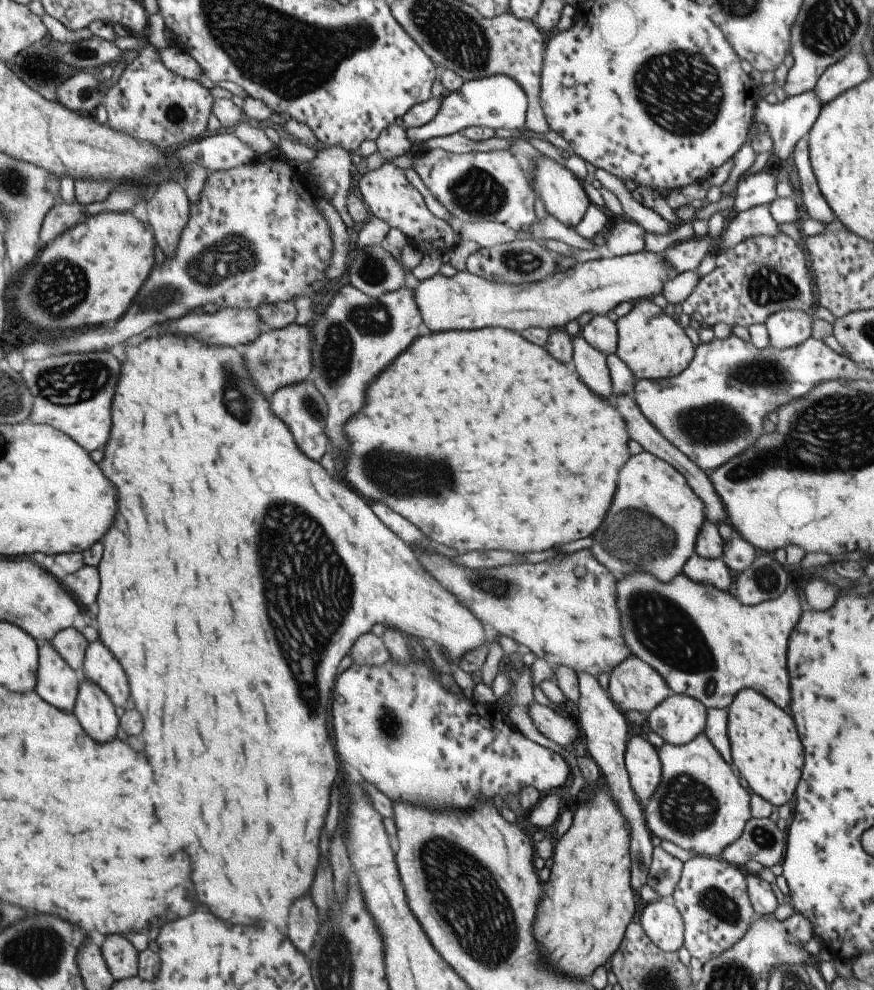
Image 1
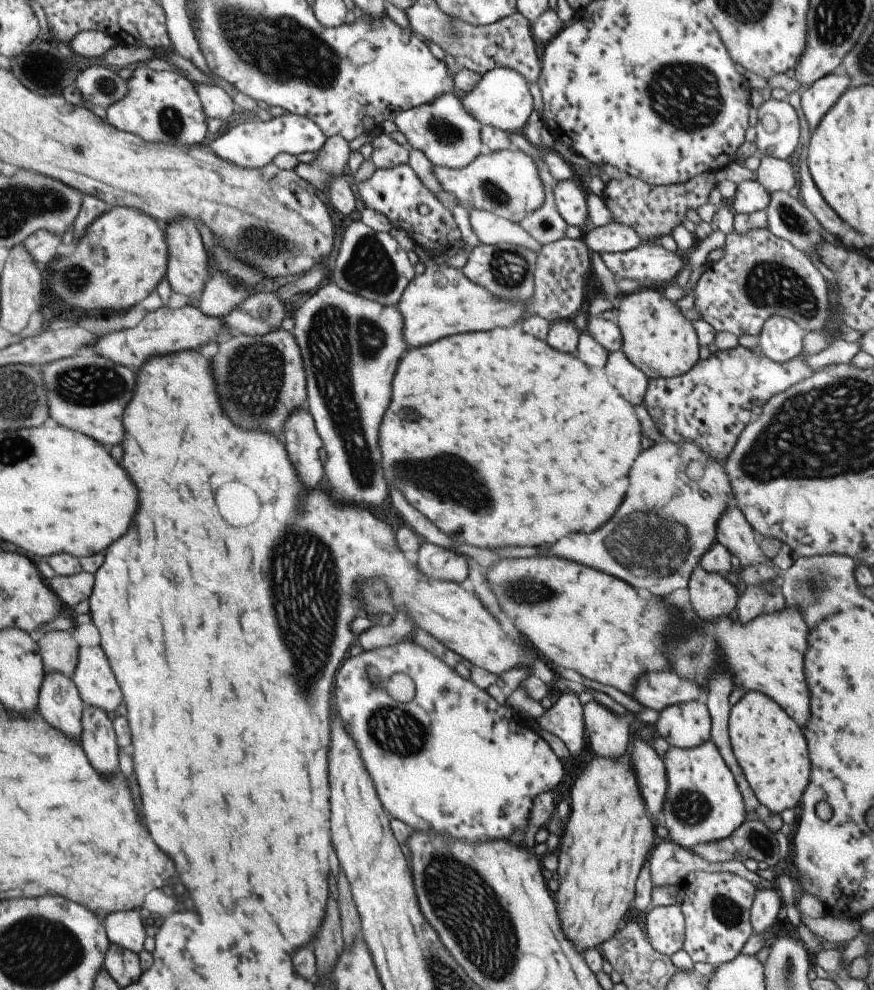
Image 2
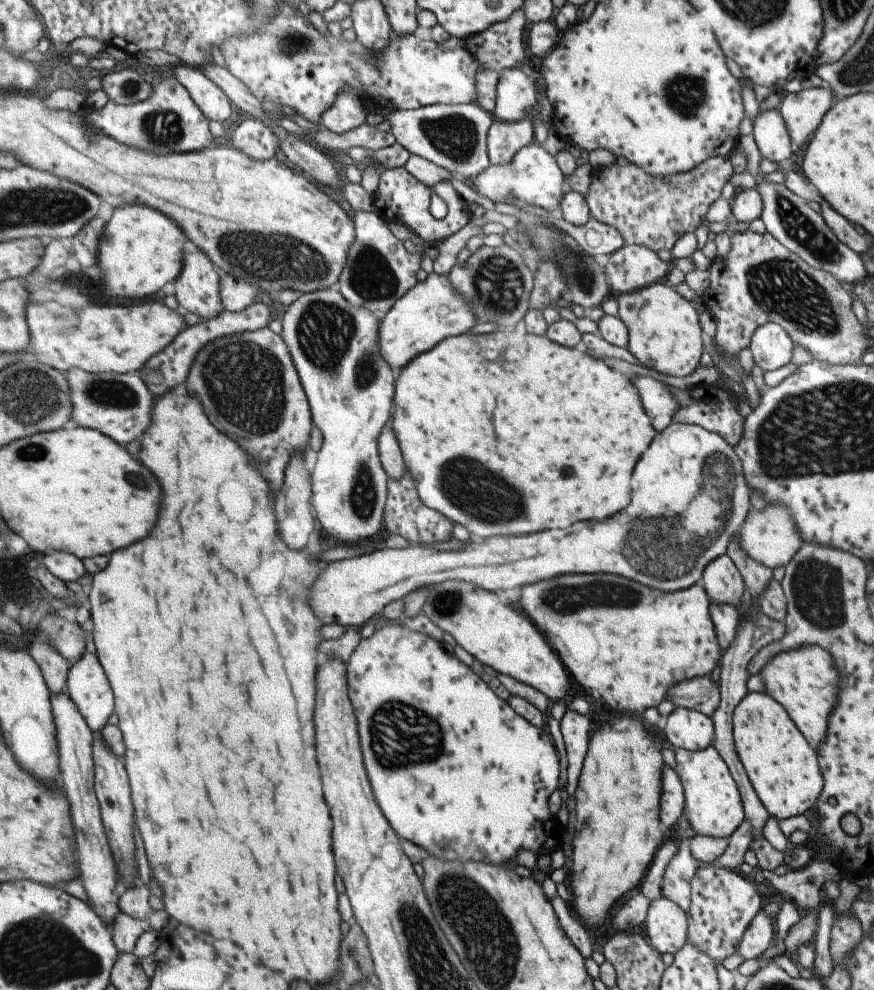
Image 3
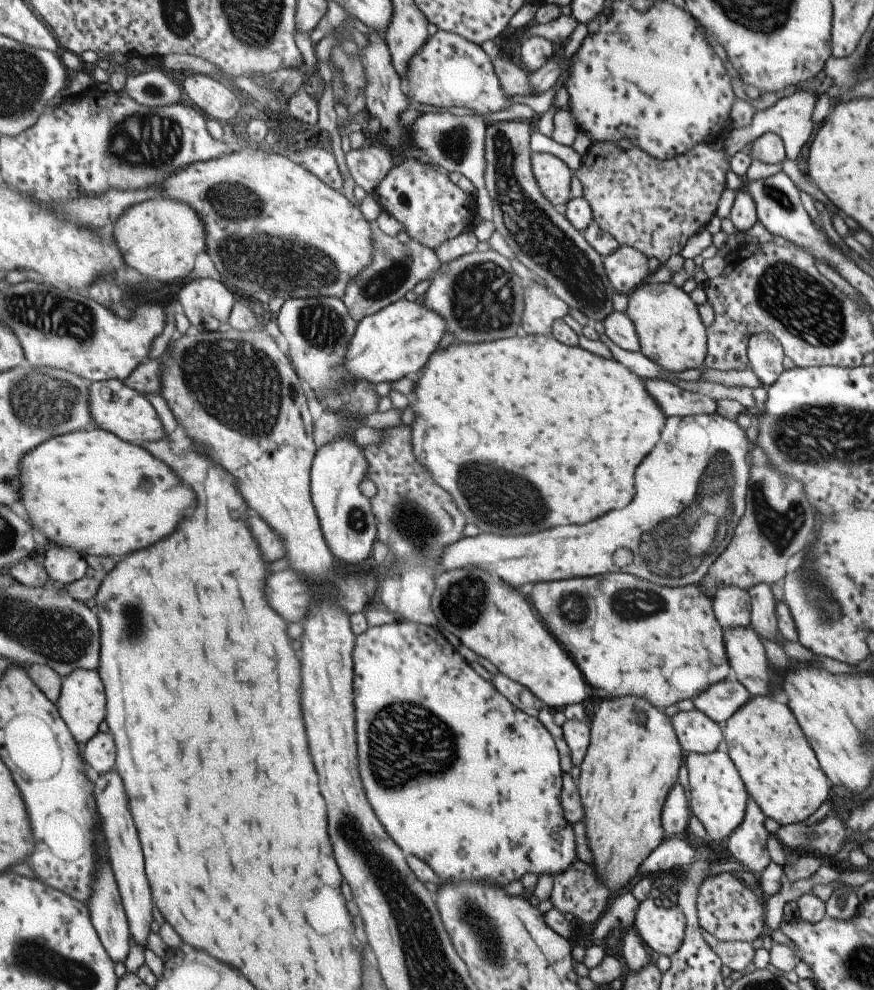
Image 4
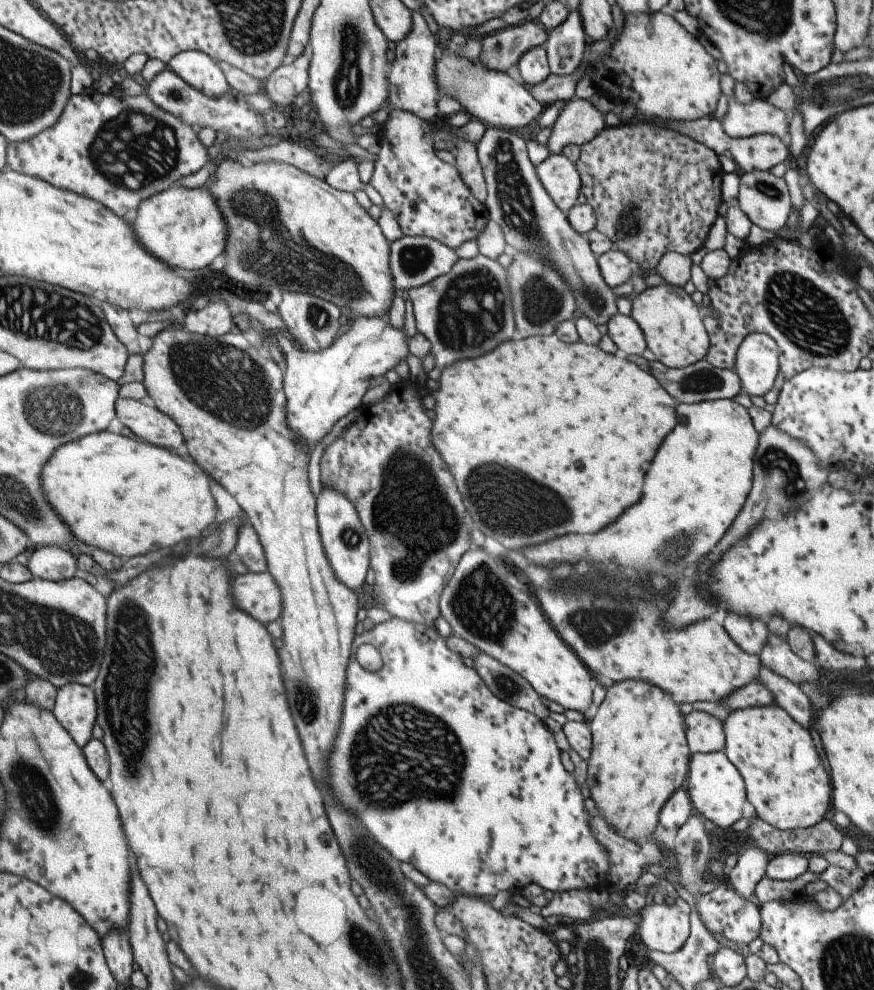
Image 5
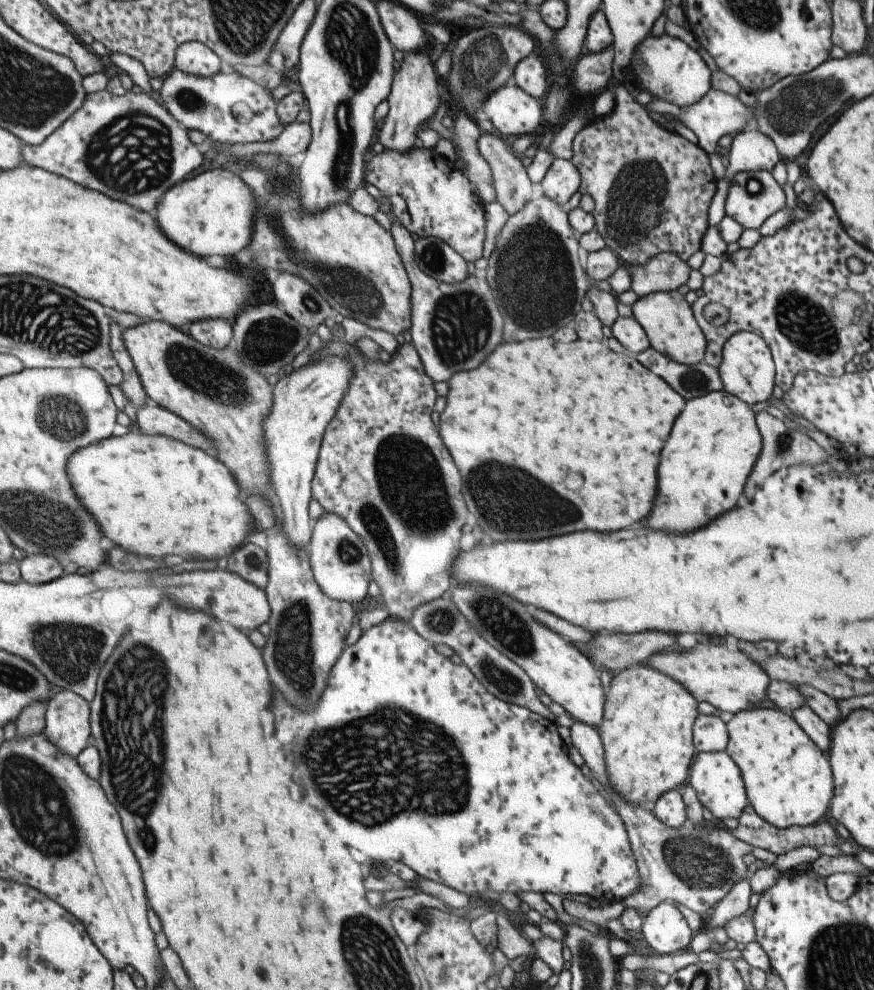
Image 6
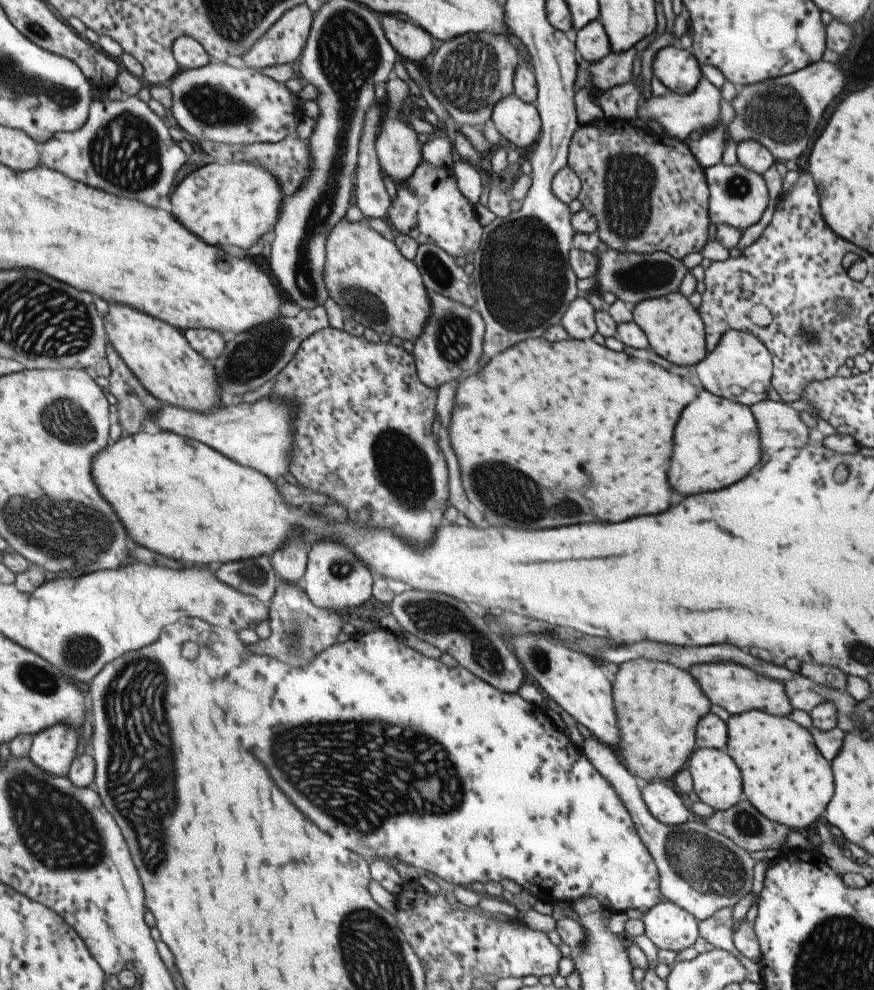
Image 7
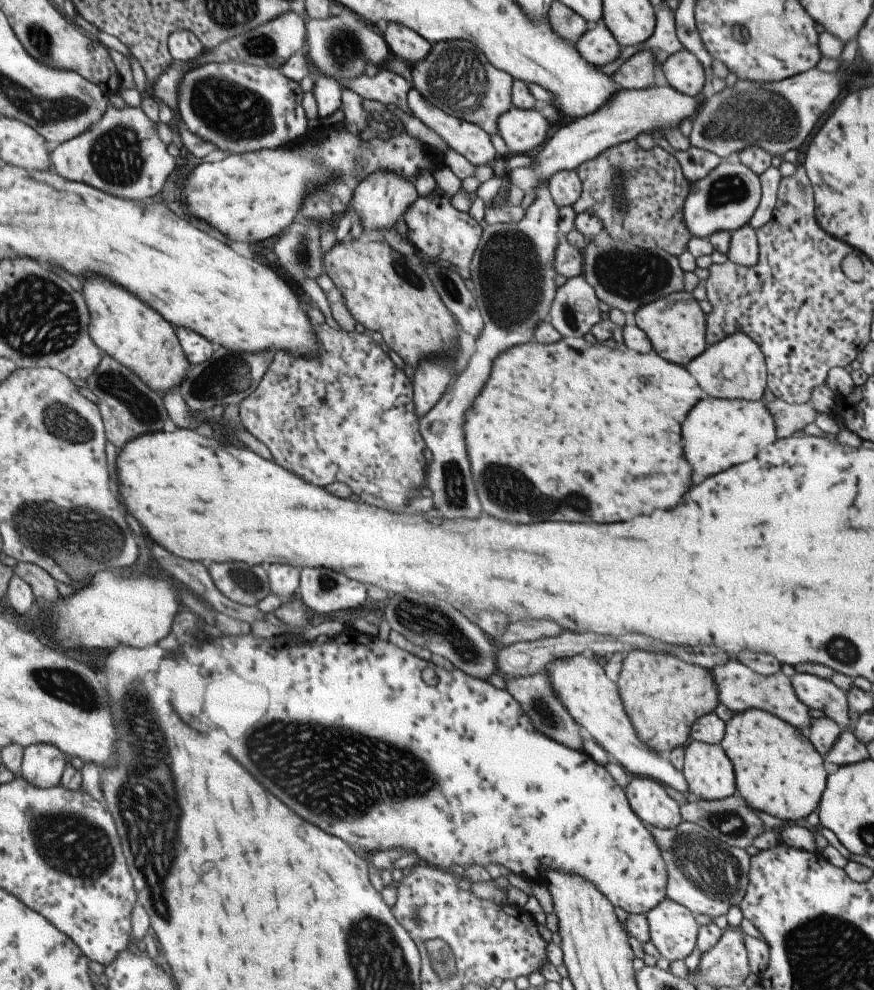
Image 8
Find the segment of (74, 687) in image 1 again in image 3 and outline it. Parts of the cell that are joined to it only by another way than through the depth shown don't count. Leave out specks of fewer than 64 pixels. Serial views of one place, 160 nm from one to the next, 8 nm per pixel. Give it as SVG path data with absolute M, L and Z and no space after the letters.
M65 691L50 694L49 700L54 722L59 780L61 780L65 796L69 800L69 808L71 808L81 884L100 919L104 923L110 922L111 924L113 917L119 912L116 900L122 889L116 879L114 860L109 854L107 838L105 838L105 832L99 820L99 806L97 806L93 786L92 732Z

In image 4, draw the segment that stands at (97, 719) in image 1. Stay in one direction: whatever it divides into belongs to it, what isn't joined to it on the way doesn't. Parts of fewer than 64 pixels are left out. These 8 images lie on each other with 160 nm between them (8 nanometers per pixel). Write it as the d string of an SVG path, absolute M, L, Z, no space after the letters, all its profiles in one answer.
M111 768L104 773L94 774L92 780L92 790L95 791L95 802L100 822L105 832L105 842L107 842L106 852L109 852L108 861L118 888L121 906L125 913L128 931L131 941L141 945L145 950L145 937L149 930L151 917L151 892L143 874L143 858L139 850L139 840L135 834L135 826L131 822L131 814L127 808L127 798L123 792L123 784L119 773Z

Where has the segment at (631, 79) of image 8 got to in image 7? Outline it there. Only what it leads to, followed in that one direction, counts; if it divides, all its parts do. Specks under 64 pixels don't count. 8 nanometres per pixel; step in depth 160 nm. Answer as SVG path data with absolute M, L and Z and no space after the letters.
M631 50L616 55L613 51L600 58L597 62L589 63L589 78L591 88L609 90L611 86L629 82L631 76Z

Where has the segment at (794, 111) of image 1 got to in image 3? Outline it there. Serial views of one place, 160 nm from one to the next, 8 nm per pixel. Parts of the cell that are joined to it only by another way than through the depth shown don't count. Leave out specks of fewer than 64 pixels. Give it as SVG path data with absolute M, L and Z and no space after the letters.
M779 107L760 110L752 120L752 133L756 149L764 159L774 163L783 163L791 153L785 121L780 115Z

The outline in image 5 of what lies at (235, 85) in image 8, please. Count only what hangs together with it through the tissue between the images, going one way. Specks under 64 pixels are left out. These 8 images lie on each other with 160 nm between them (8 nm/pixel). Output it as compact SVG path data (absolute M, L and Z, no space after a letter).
M167 67L154 75L152 81L146 84L144 94L153 101L155 106L172 114L187 126L199 124L200 127L209 127L215 132L222 131L225 132L226 136L235 136L235 138L251 139L266 134L267 126L264 123L264 118L244 101L245 94L237 93L230 88L218 99L211 98L188 85Z

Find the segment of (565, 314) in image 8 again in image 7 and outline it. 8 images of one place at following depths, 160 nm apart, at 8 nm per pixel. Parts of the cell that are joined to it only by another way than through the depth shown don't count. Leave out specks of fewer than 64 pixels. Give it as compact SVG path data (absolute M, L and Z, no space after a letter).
M581 295L575 297L564 310L560 325L571 339L591 339L596 332L593 307Z

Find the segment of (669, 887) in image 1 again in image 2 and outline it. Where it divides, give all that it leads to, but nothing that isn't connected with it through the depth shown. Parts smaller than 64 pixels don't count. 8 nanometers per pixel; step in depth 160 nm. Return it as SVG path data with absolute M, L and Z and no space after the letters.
M669 839L653 845L646 861L653 887L677 886L686 874L693 871L730 872L752 885L759 884L761 880L757 873L747 870L741 861L710 863Z

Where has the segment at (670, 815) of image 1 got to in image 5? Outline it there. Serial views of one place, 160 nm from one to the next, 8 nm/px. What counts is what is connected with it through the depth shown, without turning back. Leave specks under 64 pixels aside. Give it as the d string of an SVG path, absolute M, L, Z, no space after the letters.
M724 751L714 753L692 753L688 762L687 792L693 810L713 822L715 827L725 830L737 822L743 814L746 792L740 772L725 756Z

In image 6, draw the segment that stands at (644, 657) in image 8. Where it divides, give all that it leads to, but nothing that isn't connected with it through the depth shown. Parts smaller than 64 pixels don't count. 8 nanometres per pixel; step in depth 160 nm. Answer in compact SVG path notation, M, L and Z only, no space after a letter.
M646 664L627 667L612 673L611 677L604 694L603 714L595 727L603 747L608 786L626 803L650 808L658 796L687 782L688 768L695 754L692 726L699 714L697 702L678 682Z

